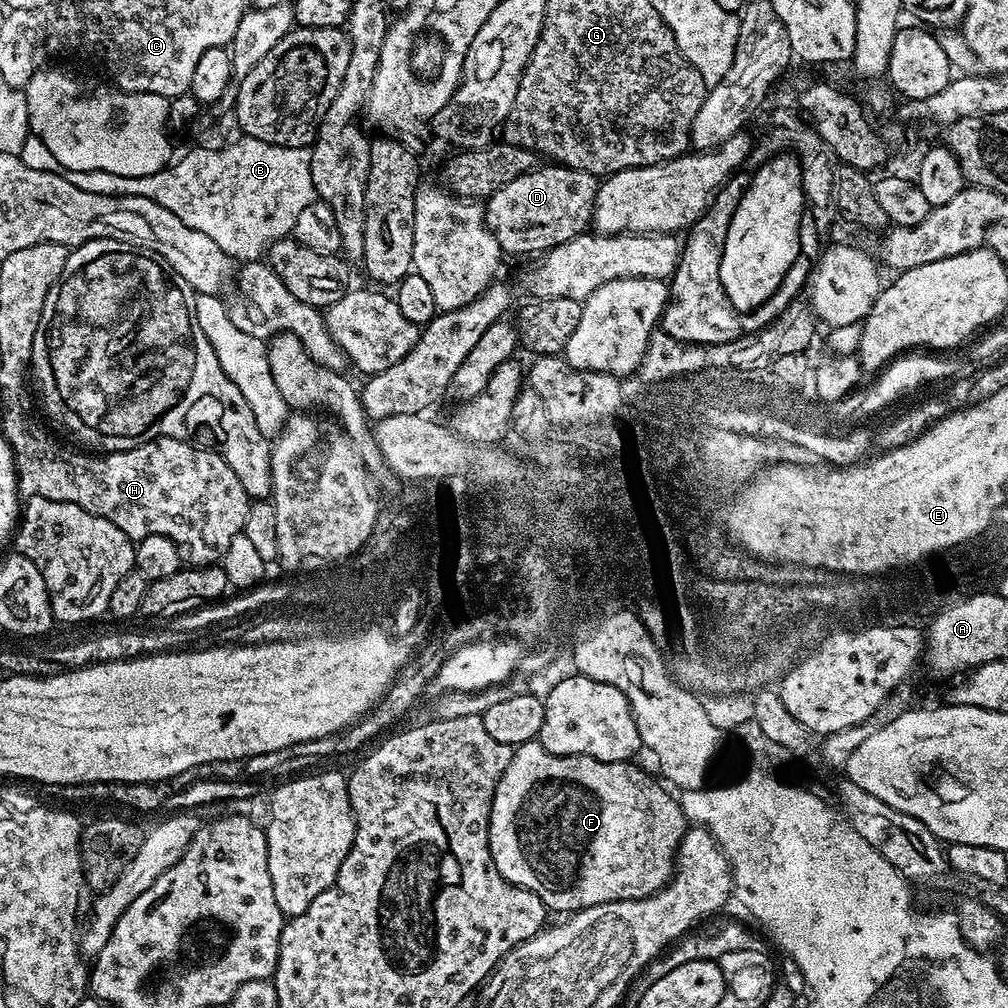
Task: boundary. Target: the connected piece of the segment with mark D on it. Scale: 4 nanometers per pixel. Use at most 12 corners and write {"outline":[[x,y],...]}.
{"outline":[[540,166],[487,197],[501,253],[543,254],[592,224],[597,177]]}

